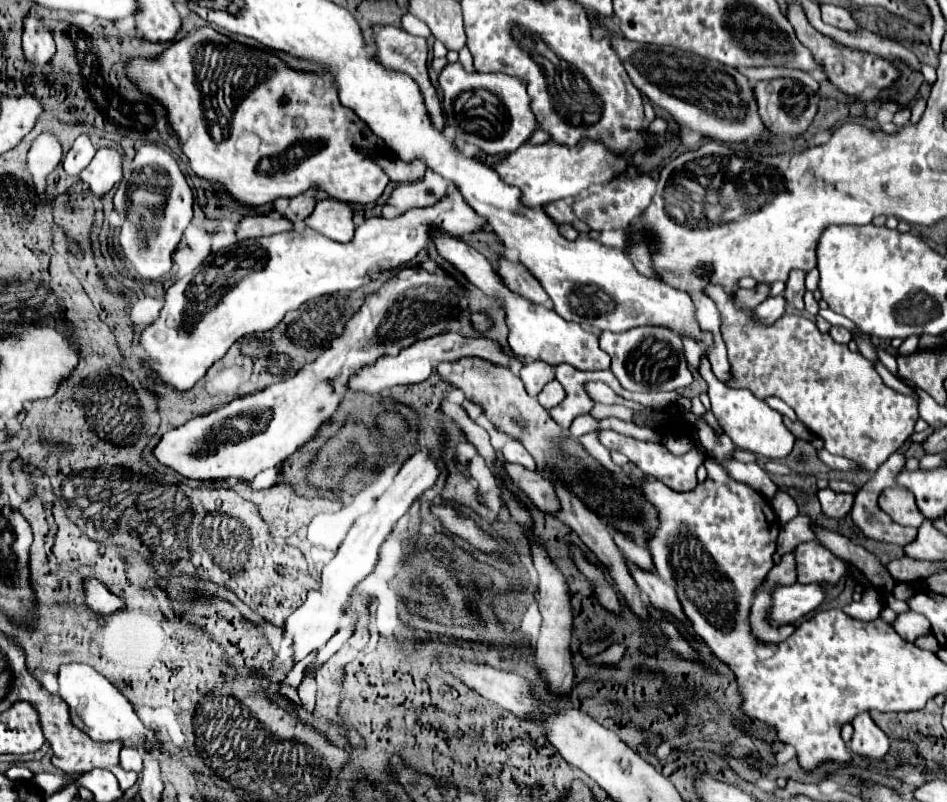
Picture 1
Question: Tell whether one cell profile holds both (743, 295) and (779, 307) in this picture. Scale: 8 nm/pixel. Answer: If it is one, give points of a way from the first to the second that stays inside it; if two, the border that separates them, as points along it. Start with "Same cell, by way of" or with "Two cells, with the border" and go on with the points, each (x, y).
Two cells, with the border (752, 311), (759, 304), (762, 304), (770, 296)

